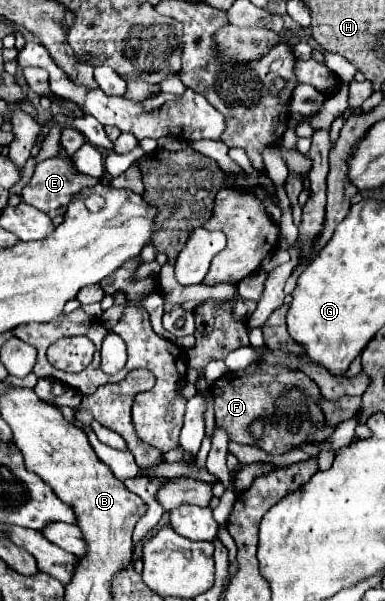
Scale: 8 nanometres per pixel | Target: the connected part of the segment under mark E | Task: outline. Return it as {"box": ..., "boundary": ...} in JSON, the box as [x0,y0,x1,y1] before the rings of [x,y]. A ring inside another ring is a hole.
{"box":[21,157,99,217],"boundary":[[[51,157],[37,163],[35,173],[25,185],[21,197],[49,217],[63,215],[75,193],[93,187],[99,179],[77,173],[67,157]]]}

